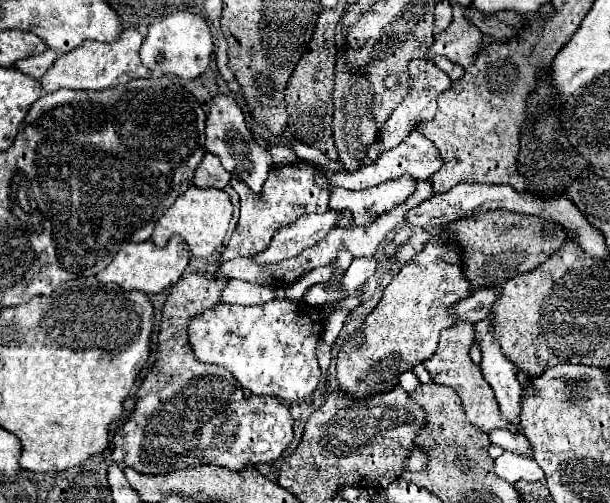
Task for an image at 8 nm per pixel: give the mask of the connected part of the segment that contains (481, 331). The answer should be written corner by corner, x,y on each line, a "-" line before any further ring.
483,320
483,322
477,322
475,324
475,344
479,346
481,358
483,358
481,360
481,374
487,380
487,384
493,388
503,418
509,420
509,422
513,422
513,424
517,424
517,428
519,428
521,388
519,388
519,382
515,380
515,364
503,356
501,346
499,346
499,340
493,336
493,320

